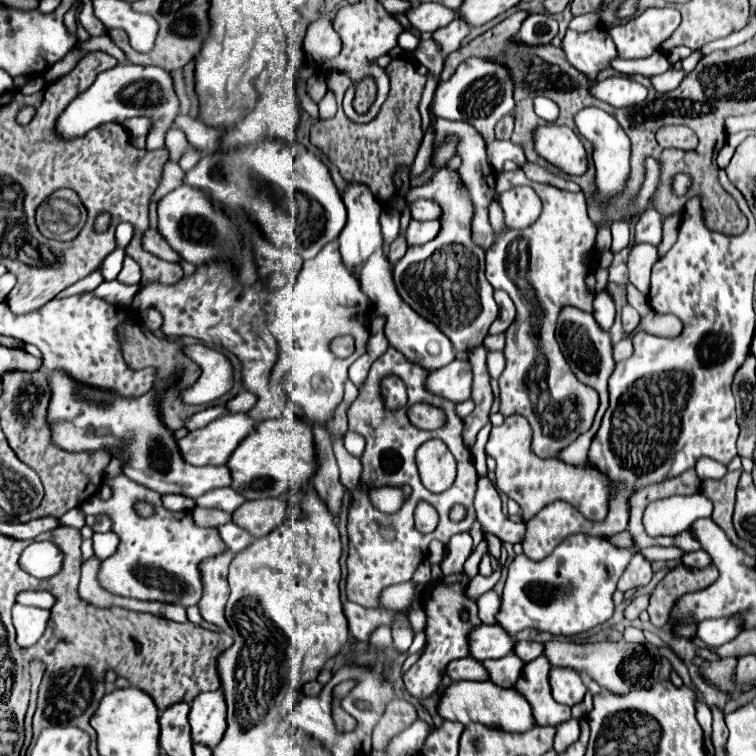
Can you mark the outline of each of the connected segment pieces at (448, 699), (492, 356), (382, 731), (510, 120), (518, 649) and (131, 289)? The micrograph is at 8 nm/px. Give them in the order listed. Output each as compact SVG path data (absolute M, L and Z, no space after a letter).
M458 681L444 689L438 701L438 715L446 721L458 721L462 725L482 723L504 731L528 731L534 727L534 717L528 701L514 689L500 689L492 681Z
M492 351L486 357L486 365L488 365L488 373L492 379L498 379L500 373L504 371L504 353L502 351Z
M402 699L390 701L390 707L386 709L386 713L382 715L382 719L374 727L372 747L378 749L378 751L382 751L394 735L398 735L400 731L404 731L414 721L416 721L416 709L414 709L414 705L410 705L408 701L402 701Z
M504 115L496 123L496 139L510 139L512 129L514 129L514 117L512 115Z
M516 641L514 643L514 653L524 661L532 661L536 657L542 655L542 643L536 643L536 641Z
M116 279L114 281L104 281L98 289L94 289L94 293L102 299L106 299L108 303L130 307L133 297L136 294L136 285L120 285Z

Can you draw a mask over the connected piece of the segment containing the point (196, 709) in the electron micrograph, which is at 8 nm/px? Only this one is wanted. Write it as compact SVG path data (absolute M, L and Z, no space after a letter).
M224 691L200 693L190 705L190 727L194 743L214 749L226 731Z

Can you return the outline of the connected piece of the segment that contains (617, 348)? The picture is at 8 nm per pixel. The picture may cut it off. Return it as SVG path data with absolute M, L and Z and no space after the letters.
M622 339L620 343L614 343L614 361L622 361L628 359L632 355L632 339Z

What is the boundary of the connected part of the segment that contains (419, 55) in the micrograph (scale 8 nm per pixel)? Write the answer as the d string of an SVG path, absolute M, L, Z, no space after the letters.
M422 39L422 41L418 43L418 47L412 51L412 57L414 57L418 63L426 65L432 75L436 75L436 77L440 75L440 69L442 69L442 65L444 65L444 59L442 59L440 49L436 49L436 43L434 43L432 39Z

